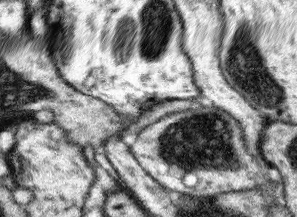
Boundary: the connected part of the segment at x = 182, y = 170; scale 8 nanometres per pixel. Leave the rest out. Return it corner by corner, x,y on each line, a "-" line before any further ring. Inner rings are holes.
213,105
209,107
192,106
185,111
165,115
145,126
137,134
133,144
129,146
129,151
143,171
147,175
151,175
171,195
208,199
217,194
261,188
268,179
265,169
259,167
259,163
253,159
253,155
247,153
239,123
231,115
227,115
225,111
221,111

